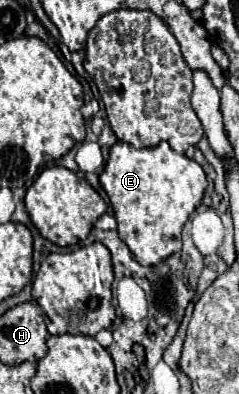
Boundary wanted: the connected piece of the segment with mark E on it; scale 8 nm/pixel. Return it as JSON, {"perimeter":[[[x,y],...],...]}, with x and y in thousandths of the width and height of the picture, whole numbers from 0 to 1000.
{"perimeter":[[[485,360],[418,437],[418,467],[477,528],[502,604],[594,675],[644,675],[753,640],[753,589],[787,548],[845,513],[862,442],[820,406],[728,386],[703,360],[628,376],[561,376],[536,360]]]}

